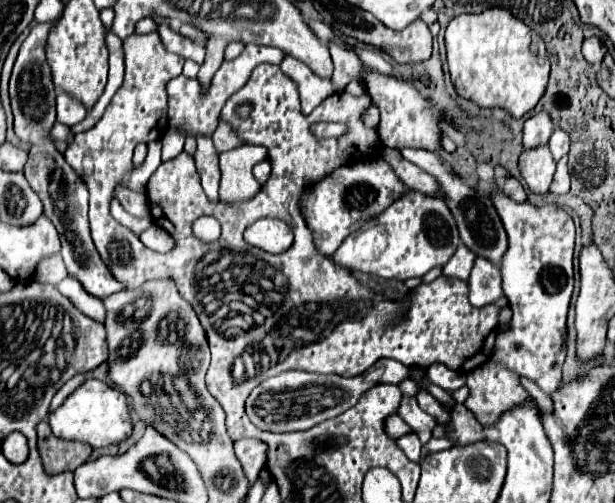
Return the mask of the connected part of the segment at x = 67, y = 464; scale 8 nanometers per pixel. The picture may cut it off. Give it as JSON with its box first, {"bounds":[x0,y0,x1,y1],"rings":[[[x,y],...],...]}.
{"bounds":[37,421,91,475],"rings":[[[41,421],[37,425],[37,435],[39,435],[37,447],[39,447],[39,455],[43,459],[43,467],[47,475],[75,471],[91,455],[91,445],[79,443],[79,441],[63,441],[55,437],[47,421]]]}

